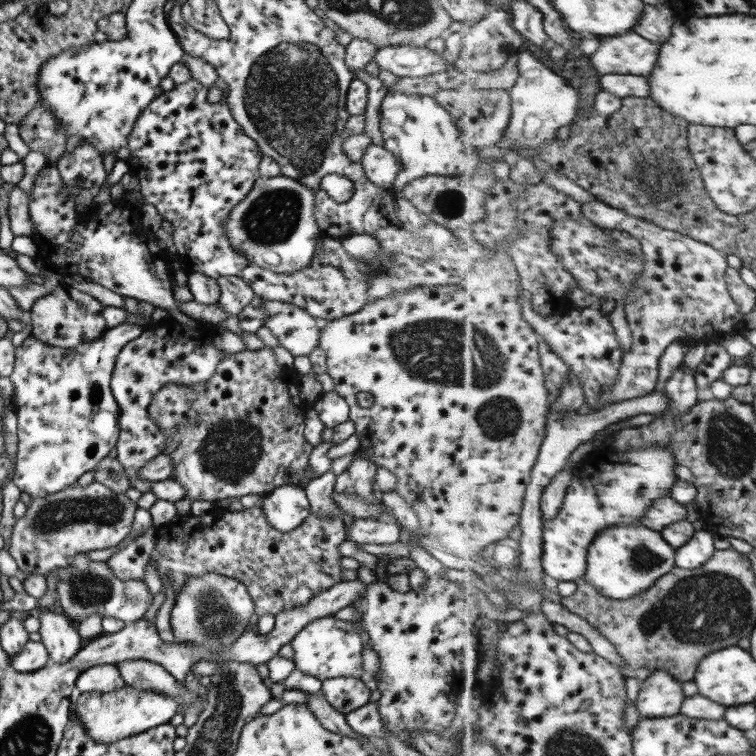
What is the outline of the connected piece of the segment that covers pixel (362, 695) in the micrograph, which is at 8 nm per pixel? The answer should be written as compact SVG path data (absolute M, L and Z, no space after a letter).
M339 676L321 681L320 694L345 715L370 703L370 693L361 678Z

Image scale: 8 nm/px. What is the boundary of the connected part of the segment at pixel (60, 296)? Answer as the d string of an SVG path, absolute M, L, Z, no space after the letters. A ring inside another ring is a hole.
M71 286L56 287L52 293L38 298L30 308L31 335L50 346L60 348L72 348L94 340L107 330L101 313L103 307L98 299Z

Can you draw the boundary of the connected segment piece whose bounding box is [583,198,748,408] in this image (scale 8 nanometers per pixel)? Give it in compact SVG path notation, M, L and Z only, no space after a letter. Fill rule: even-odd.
M600 198L585 202L583 209L585 216L600 227L631 232L641 240L646 256L646 271L637 278L641 283L635 284L635 295L631 296L633 301L626 306L633 344L623 356L618 380L601 394L605 400L604 408L656 391L662 357L677 340L686 336L711 340L711 336L724 336L732 330L748 329L746 314L731 293L727 279L730 264L726 254L715 245L662 228L654 222L613 207Z

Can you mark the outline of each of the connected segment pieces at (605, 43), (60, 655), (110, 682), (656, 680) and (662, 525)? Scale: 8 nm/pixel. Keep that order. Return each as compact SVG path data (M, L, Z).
M638 31L624 36L608 36L600 39L600 47L590 58L603 75L651 75L656 60L660 58L660 44L654 44Z
M43 609L39 614L41 641L45 644L50 663L62 664L80 652L82 637L75 622L66 615Z
M98 664L87 668L76 679L75 688L84 692L112 692L125 686L124 679L116 665Z
M656 669L642 683L637 707L644 718L667 718L680 715L686 702L682 680L668 670Z
M674 498L658 499L655 506L648 510L642 523L650 529L664 531L668 526L678 522L686 521L688 518L688 508L685 504L678 502Z

